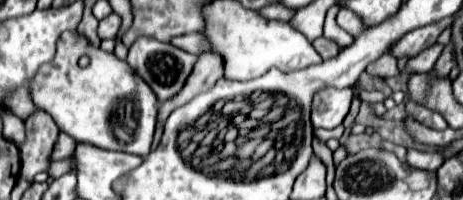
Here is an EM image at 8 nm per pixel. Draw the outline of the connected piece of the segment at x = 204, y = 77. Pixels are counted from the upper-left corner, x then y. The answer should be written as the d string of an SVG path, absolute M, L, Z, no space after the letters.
M201 53L195 69L191 71L191 77L187 79L187 85L183 85L183 89L171 97L171 101L163 101L157 113L157 123L165 121L175 109L177 105L183 105L187 101L191 101L193 97L197 97L199 93L211 89L211 85L215 85L215 81L219 81L223 77L223 61L217 53Z

